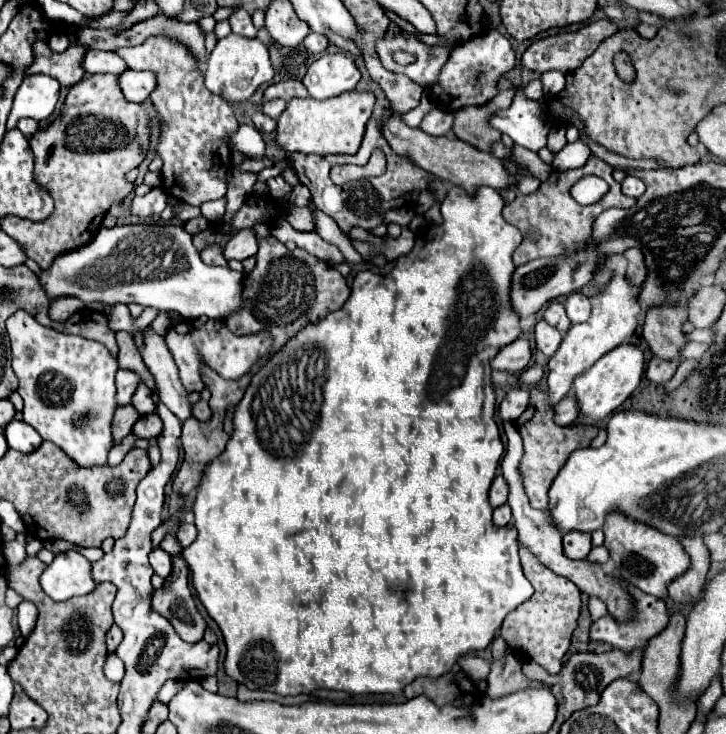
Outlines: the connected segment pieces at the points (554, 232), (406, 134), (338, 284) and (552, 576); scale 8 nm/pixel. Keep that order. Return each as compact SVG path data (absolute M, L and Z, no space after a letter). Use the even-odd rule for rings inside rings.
M591 156L583 168L575 170L553 170L545 182L541 182L539 190L531 196L519 194L511 204L505 204L503 218L513 224L521 234L523 242L513 252L513 264L521 266L535 258L555 258L563 254L573 254L577 250L585 250L587 240L593 236L595 218L607 208L631 208L637 200L629 198L621 192L621 186L611 176L613 168L597 156ZM585 176L599 176L609 184L609 192L595 204L581 206L571 196L571 186Z
M393 112L387 118L381 118L381 132L383 132L385 140L389 142L389 146L393 148L393 152L409 158L413 164L417 164L425 172L435 174L441 180L449 180L449 182L465 188L467 192L475 192L477 186L493 186L495 190L501 190L513 182L511 176L507 174L507 170L503 168L503 162L499 158L495 158L493 154L481 152L459 138L429 136L429 134L421 132L419 128L407 126L397 112Z
M271 236L259 242L257 264L243 278L245 306L237 314L227 318L225 324L237 336L267 328L273 334L277 348L281 348L307 324L317 324L317 320L323 320L329 312L339 310L349 294L351 290L347 288L345 278L337 268L325 264L323 260L317 260L301 248L295 248L291 252L285 248L285 244L275 242L275 238Z
M519 544L519 556L523 572L527 580L533 584L535 594L531 596L531 600L523 602L515 612L511 612L505 618L499 634L503 636L507 646L513 648L519 656L523 654L525 660L537 662L549 674L557 674L563 664L563 656L569 648L571 634L577 628L577 618L581 610L581 592L571 580L545 568L523 544Z

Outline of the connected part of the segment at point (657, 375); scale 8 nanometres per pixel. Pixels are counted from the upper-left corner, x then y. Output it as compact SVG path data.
M651 358L649 366L647 366L647 380L655 382L655 384L665 384L667 380L671 380L671 376L675 374L679 362L669 362L669 360L661 360L661 358Z

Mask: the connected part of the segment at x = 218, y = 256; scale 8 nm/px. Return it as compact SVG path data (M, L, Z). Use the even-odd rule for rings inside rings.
M209 246L201 252L201 260L209 266L225 266L225 258L223 258L223 250L219 246Z

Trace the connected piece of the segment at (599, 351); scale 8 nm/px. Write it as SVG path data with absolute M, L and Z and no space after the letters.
M615 274L611 278L611 282L607 284L607 288L599 294L599 304L593 306L591 318L583 324L573 324L567 334L561 340L559 350L555 352L555 356L549 358L547 364L547 384L549 384L549 398L553 404L561 402L569 390L573 388L573 380L577 376L581 376L583 372L587 372L603 354L607 354L609 350L613 350L615 346L619 346L623 340L627 340L635 328L637 328L637 314L641 312L641 306L637 302L637 298L633 298L633 292L637 288L633 288L625 276Z

